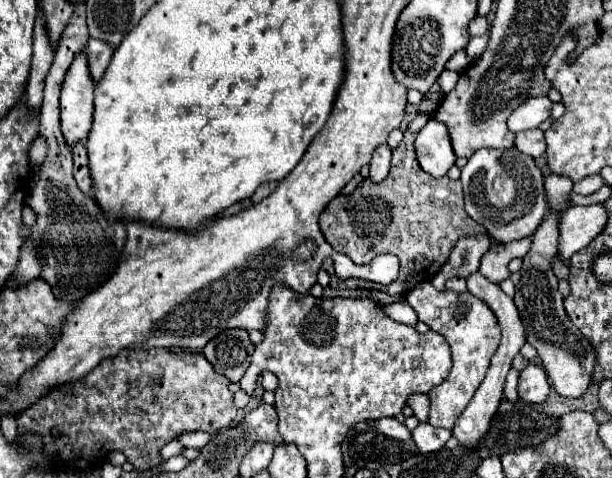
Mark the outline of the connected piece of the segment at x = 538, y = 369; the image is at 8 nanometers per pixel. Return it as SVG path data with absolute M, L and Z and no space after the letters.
M528 364L520 372L520 382L518 382L518 396L526 402L544 402L548 398L548 376L542 370L542 366Z

